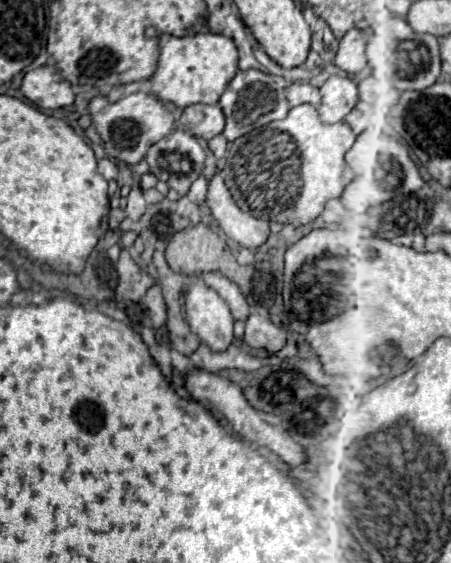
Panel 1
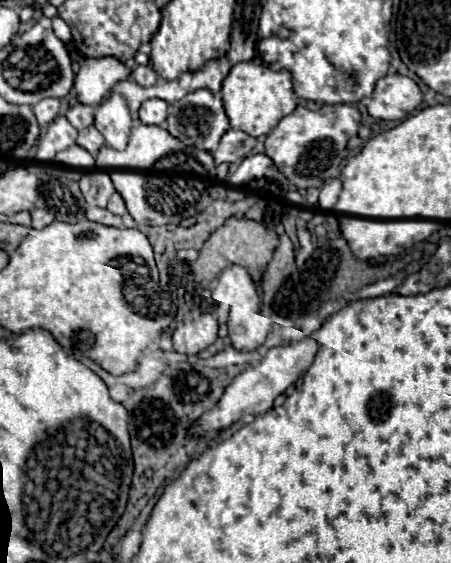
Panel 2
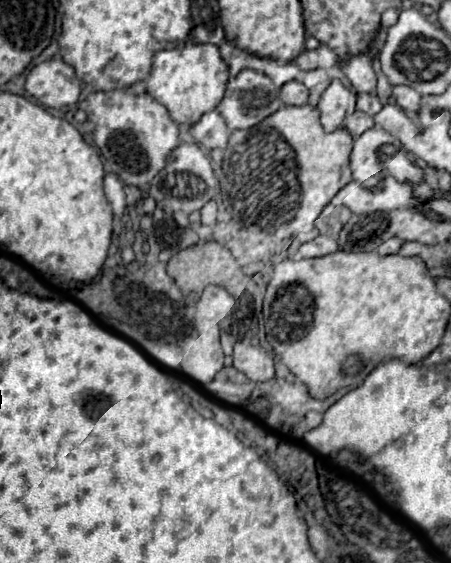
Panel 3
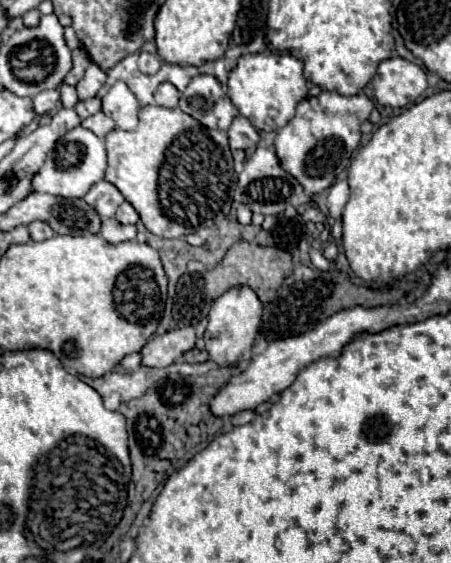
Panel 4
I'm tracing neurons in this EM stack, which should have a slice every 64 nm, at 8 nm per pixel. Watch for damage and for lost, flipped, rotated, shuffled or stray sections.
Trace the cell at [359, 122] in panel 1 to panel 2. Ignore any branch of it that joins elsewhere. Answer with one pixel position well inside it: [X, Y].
[92, 139]

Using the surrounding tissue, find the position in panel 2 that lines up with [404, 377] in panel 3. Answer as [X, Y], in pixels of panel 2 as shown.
[25, 348]

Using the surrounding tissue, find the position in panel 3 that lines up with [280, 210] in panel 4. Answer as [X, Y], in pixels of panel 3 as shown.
[175, 209]

